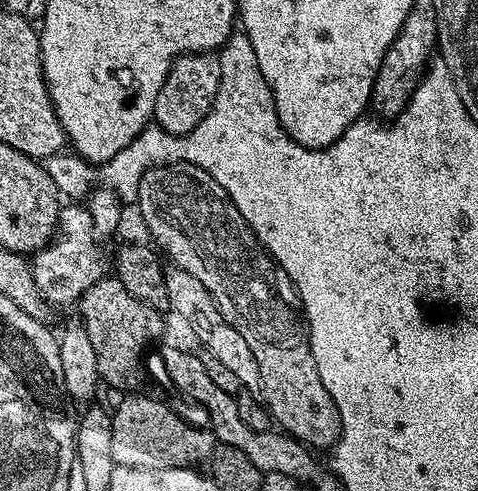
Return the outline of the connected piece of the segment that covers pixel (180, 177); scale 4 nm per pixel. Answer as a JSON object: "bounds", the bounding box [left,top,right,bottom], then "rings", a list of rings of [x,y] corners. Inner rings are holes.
{"bounds":[134,162,340,448],"rings":[[[188,162],[153,166],[145,171],[141,178],[139,175],[138,185],[134,190],[134,202],[140,205],[144,226],[153,238],[151,241],[163,251],[166,258],[168,253],[167,261],[173,267],[190,272],[190,276],[198,276],[198,280],[202,280],[206,292],[210,292],[225,320],[248,341],[258,360],[262,398],[271,421],[275,425],[277,422],[281,431],[287,432],[309,448],[335,446],[340,436],[340,417],[334,400],[330,400],[326,388],[322,388],[322,380],[318,376],[318,368],[312,355],[310,334],[300,305],[300,295],[296,293],[296,286],[290,276],[286,276],[286,272],[272,255],[257,242],[256,235],[230,200],[222,184],[218,184],[218,180],[210,176],[210,172],[200,166],[191,166]]]}

